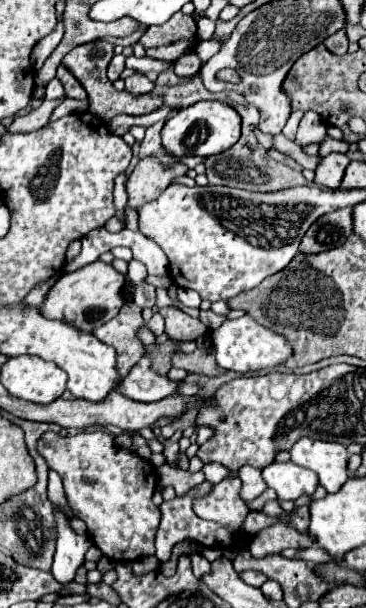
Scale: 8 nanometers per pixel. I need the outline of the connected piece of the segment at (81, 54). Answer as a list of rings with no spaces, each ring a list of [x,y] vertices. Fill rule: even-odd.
[[[98,39],[98,41],[90,41],[90,43],[74,47],[62,61],[74,73],[74,77],[82,83],[82,87],[86,89],[88,99],[90,99],[90,113],[98,115],[102,121],[110,121],[114,115],[120,115],[120,113],[146,115],[146,113],[152,113],[158,107],[162,107],[162,97],[156,97],[152,93],[130,95],[128,91],[116,91],[106,77],[106,67],[108,67],[108,61],[112,57],[114,57],[114,45]]]

